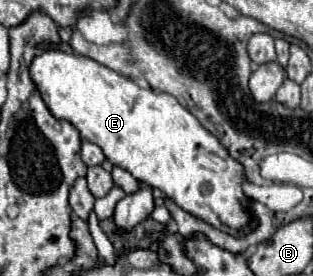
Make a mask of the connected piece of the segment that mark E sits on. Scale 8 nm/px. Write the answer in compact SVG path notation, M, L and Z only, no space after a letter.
M45 51L35 57L31 63L31 79L35 81L45 105L57 119L65 119L73 123L81 137L97 143L105 157L129 171L137 181L147 183L155 189L161 189L169 199L173 199L181 209L191 213L193 217L225 231L233 237L243 237L253 231L253 215L249 211L249 197L243 193L245 185L245 167L237 163L221 147L221 141L209 133L197 117L193 117L175 97L167 93L157 93L151 89L141 89L135 81L111 71L109 67L75 53L65 51Z

